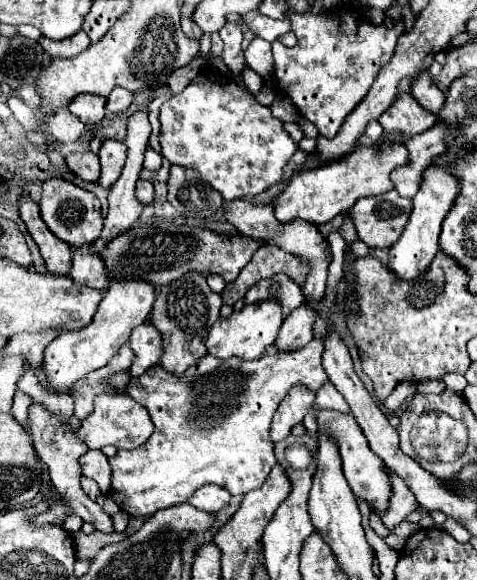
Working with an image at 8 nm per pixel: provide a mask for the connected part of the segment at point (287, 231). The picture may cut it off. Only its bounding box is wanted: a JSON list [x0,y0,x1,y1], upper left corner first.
[224,199,330,305]

